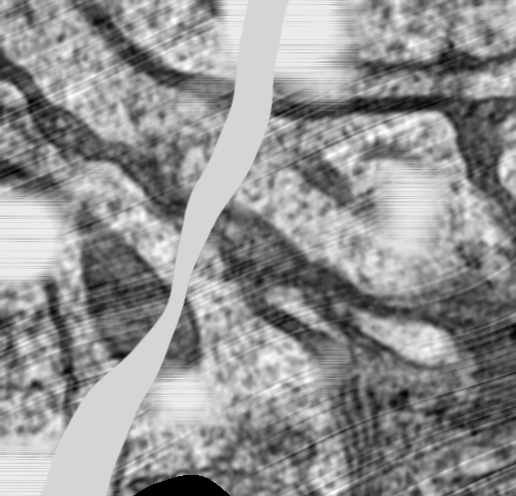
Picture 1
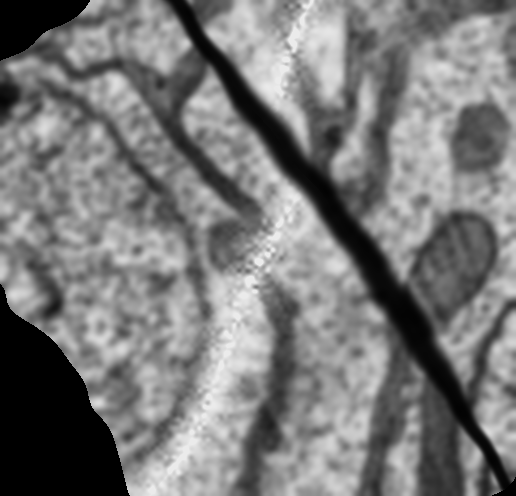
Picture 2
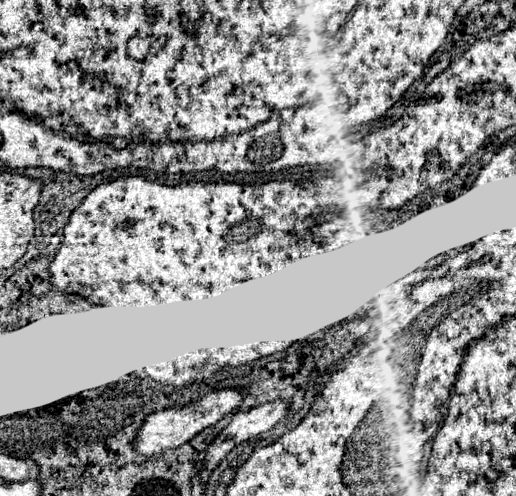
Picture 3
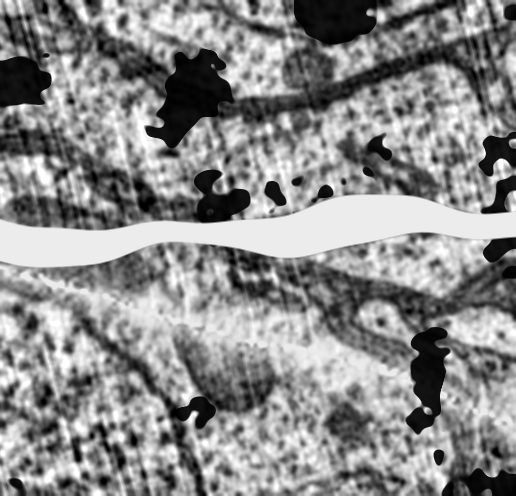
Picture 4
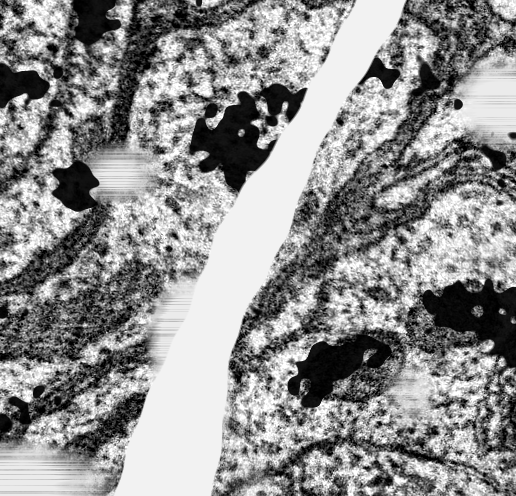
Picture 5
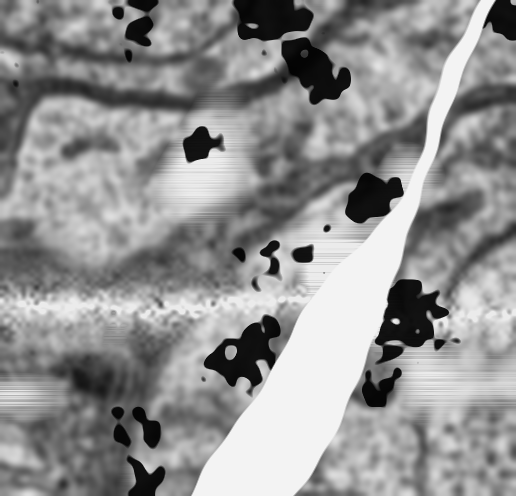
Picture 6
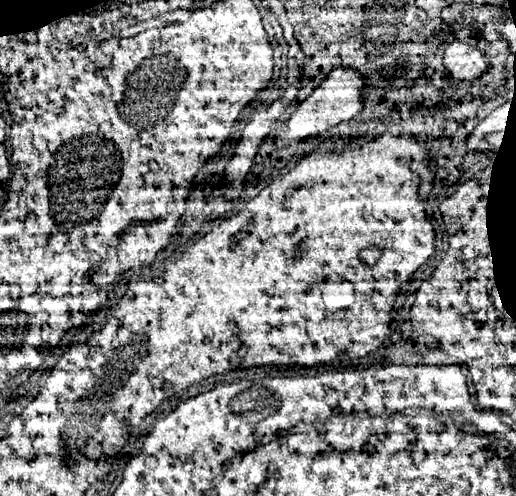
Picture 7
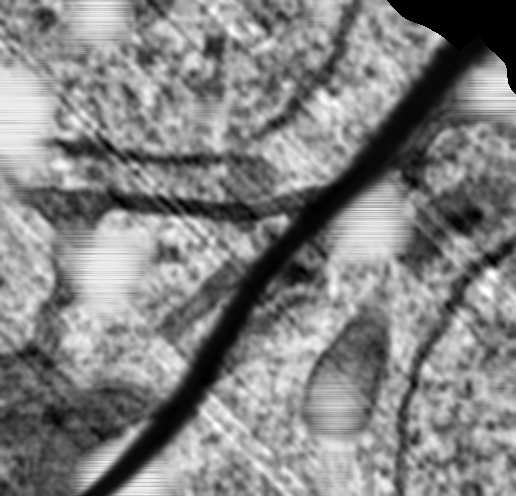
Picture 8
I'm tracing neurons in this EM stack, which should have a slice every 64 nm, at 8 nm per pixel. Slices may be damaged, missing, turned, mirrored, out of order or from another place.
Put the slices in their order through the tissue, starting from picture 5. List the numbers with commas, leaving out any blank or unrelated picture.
5, 7, 2, 4, 8, 1, 6, 3

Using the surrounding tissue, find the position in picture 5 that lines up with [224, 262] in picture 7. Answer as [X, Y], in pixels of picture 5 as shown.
[221, 196]

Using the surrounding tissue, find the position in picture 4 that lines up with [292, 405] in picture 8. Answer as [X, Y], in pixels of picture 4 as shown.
[276, 366]

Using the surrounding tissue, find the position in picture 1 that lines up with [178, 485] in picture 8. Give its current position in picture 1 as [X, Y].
[326, 432]

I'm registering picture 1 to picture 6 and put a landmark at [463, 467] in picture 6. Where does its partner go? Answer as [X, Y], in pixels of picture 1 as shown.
[20, 422]

